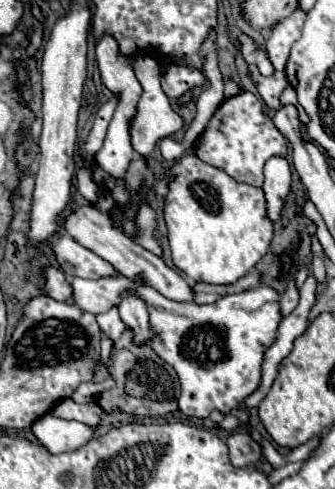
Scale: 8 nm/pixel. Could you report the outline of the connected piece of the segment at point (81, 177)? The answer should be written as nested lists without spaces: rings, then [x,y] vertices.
[[[83,167],[83,169],[77,173],[77,189],[79,189],[81,195],[83,195],[87,201],[91,201],[91,203],[95,203],[97,195],[101,193],[101,187],[91,179],[91,171],[89,171],[87,167]]]

